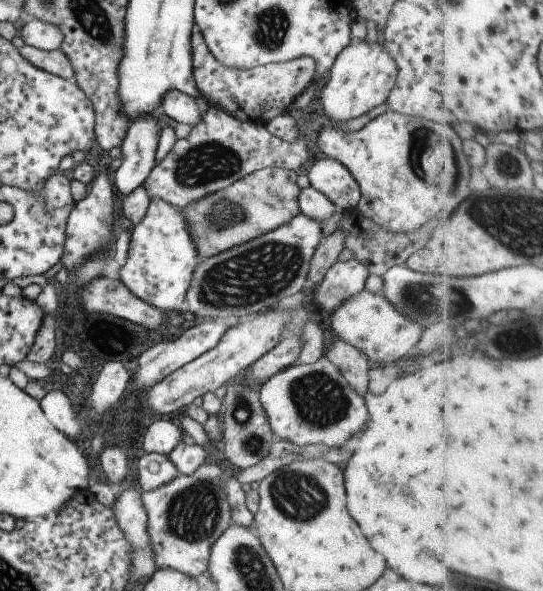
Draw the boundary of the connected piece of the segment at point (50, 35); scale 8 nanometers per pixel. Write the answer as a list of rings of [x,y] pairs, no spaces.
[[[28,18],[25,22],[19,36],[26,45],[39,50],[58,50],[62,47],[64,34],[58,26],[36,18]]]

